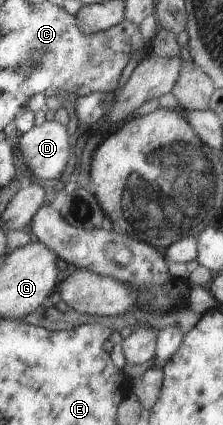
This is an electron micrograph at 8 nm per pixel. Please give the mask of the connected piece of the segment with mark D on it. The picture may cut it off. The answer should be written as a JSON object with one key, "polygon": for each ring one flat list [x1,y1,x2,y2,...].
{"polygon":[[45,121,19,136,19,150,32,178,59,179,75,156,75,141,63,122]]}

